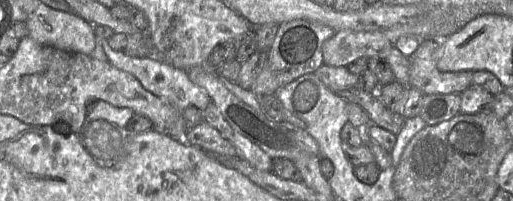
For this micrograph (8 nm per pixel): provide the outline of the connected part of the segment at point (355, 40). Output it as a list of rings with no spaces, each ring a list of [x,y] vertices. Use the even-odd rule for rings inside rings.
[[[341,30],[323,44],[323,62],[327,66],[347,67],[362,57],[385,59],[393,47],[381,32]]]

